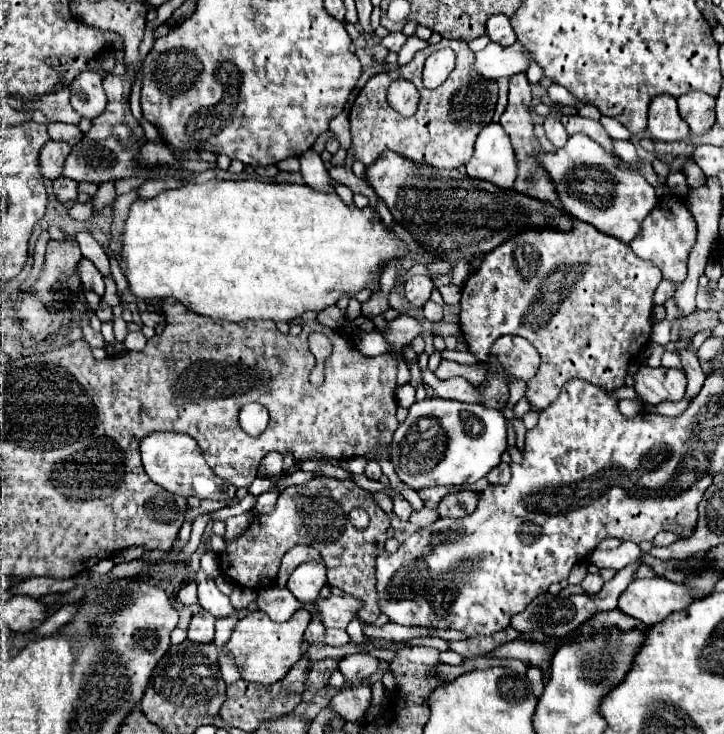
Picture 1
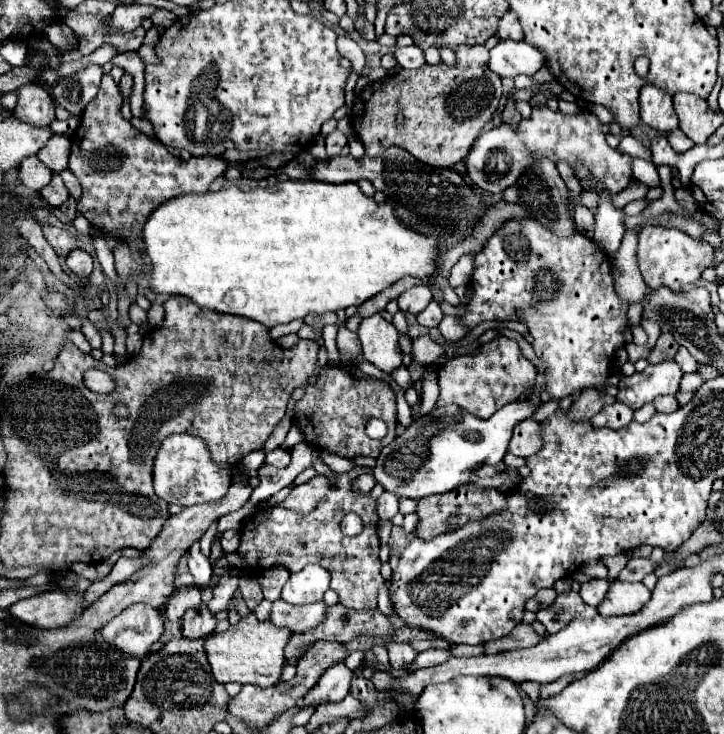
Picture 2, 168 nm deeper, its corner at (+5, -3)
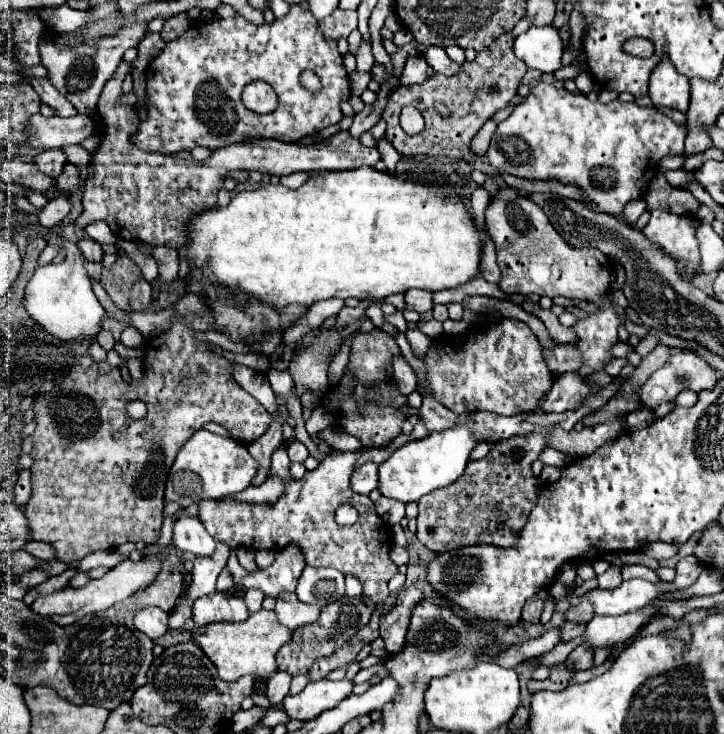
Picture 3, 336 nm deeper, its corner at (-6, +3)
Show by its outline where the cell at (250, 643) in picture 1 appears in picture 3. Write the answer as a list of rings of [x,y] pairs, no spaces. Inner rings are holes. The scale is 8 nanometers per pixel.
[[[261,609],[257,613],[251,613],[243,623],[213,623],[205,627],[193,627],[191,637],[211,659],[211,663],[215,663],[219,677],[231,683],[247,673],[255,673],[259,677],[273,675],[277,671],[275,653],[281,645],[291,641],[291,631],[277,621],[275,611]]]

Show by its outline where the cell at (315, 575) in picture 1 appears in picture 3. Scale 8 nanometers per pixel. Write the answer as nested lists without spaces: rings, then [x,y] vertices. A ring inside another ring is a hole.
[[[305,567],[295,593],[303,603],[309,605],[325,607],[335,603],[345,595],[343,573],[331,567]]]

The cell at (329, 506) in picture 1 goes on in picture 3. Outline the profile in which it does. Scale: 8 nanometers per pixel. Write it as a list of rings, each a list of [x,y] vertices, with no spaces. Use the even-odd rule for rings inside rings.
[[[419,419],[419,423],[413,427],[411,435],[399,435],[391,441],[387,447],[371,447],[361,451],[333,451],[329,453],[315,471],[307,471],[301,479],[293,479],[289,473],[289,457],[287,449],[279,447],[271,457],[271,471],[269,477],[279,477],[285,485],[283,495],[275,503],[245,503],[232,500],[228,497],[222,499],[209,499],[199,501],[199,517],[203,519],[209,535],[215,541],[225,541],[231,549],[233,547],[247,547],[253,551],[269,549],[269,551],[281,551],[289,543],[303,549],[305,561],[311,567],[335,567],[341,573],[351,573],[363,583],[363,593],[369,595],[377,605],[385,603],[389,597],[387,583],[397,573],[397,565],[389,559],[391,549],[391,537],[387,535],[385,523],[379,519],[379,515],[373,509],[373,501],[363,495],[355,495],[349,487],[349,477],[355,467],[375,461],[383,463],[387,457],[393,455],[403,443],[409,443],[411,439],[423,439],[429,431],[425,429],[425,423]],[[343,503],[353,505],[359,511],[359,521],[351,527],[341,527],[335,523],[335,509]]]

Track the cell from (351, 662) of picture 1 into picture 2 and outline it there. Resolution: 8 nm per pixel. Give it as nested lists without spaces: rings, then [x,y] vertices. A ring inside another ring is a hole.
[[[342,661],[332,665],[318,681],[318,685],[298,701],[300,707],[306,705],[314,705],[314,703],[328,703],[328,701],[342,701],[348,691],[350,691],[350,683],[352,683],[354,671],[350,671]]]

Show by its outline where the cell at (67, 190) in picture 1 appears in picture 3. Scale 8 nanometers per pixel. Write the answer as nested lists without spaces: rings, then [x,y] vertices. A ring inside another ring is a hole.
[[[71,163],[63,167],[63,173],[57,177],[57,191],[75,193],[79,189],[79,169]]]

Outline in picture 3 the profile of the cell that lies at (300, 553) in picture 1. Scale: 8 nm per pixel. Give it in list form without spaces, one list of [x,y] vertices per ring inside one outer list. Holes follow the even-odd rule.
[[[293,545],[285,547],[283,551],[276,552],[275,561],[271,566],[266,569],[257,569],[261,571],[255,571],[255,573],[243,571],[243,567],[237,560],[236,551],[237,548],[231,549],[227,569],[233,577],[233,583],[239,589],[257,587],[271,597],[275,597],[281,591],[295,591],[297,579],[305,567],[303,553],[299,549],[295,549]]]

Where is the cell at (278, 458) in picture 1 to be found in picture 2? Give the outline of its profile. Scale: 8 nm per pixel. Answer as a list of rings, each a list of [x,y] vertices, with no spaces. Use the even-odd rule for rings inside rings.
[[[274,449],[274,451],[270,451],[270,453],[266,455],[266,463],[268,463],[268,465],[274,465],[274,467],[278,467],[278,469],[284,469],[284,467],[288,467],[288,463],[290,463],[290,453],[284,451],[284,449]]]

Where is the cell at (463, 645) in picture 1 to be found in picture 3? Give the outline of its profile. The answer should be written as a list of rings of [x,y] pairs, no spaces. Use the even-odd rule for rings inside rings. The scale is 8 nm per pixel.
[[[563,623],[561,625],[561,641],[571,641],[579,635],[583,635],[583,627],[587,627],[587,623]]]

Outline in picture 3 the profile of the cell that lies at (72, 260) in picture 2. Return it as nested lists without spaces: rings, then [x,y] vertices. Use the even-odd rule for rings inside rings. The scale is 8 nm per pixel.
[[[81,239],[79,243],[77,243],[77,247],[79,247],[79,251],[81,251],[81,255],[87,259],[87,261],[101,261],[103,259],[103,249],[101,249],[101,245],[97,243],[97,241],[93,241],[93,239]]]

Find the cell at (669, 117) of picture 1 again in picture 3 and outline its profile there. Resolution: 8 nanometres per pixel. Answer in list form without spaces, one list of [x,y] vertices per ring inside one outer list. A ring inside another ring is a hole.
[[[663,59],[651,71],[649,97],[655,105],[671,107],[685,113],[689,107],[689,79],[681,75],[669,59]]]

